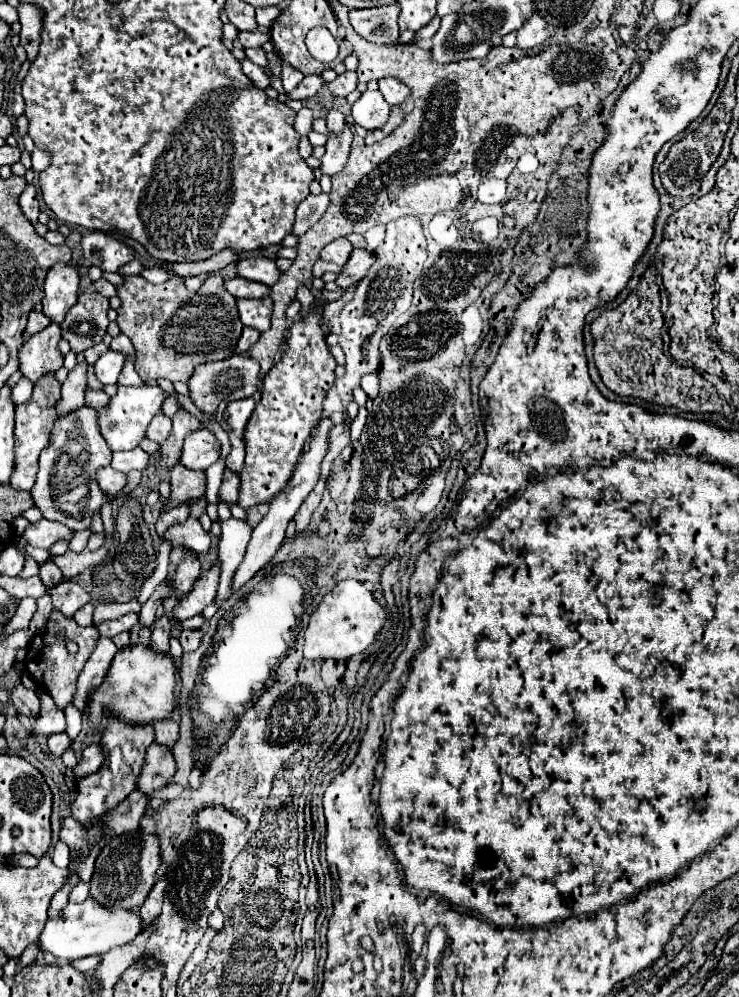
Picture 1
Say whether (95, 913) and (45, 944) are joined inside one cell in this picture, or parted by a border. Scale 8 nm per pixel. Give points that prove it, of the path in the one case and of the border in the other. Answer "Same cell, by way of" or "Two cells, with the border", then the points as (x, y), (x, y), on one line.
Same cell, by way of (70, 934)

